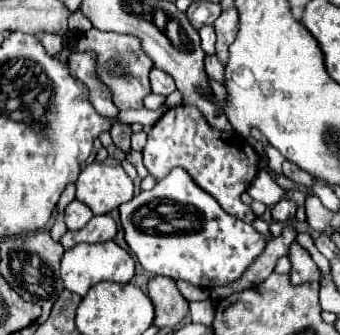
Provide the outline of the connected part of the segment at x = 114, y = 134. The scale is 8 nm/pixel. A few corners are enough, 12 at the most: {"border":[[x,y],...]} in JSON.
{"border":[[115,124],[111,138],[123,152],[129,150],[131,130],[127,126]]}

